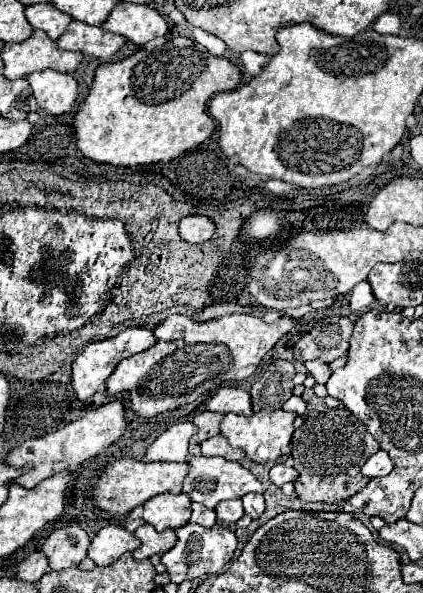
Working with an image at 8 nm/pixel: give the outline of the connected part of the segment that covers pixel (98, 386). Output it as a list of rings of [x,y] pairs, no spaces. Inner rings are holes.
[[[128,326],[128,328],[120,330],[118,336],[114,336],[114,338],[90,342],[78,354],[78,358],[72,364],[72,384],[74,384],[76,396],[80,400],[88,400],[92,394],[104,392],[106,390],[106,380],[114,372],[118,362],[126,360],[126,358],[130,358],[130,356],[134,356],[138,352],[148,350],[152,344],[156,344],[156,336],[154,336],[154,328],[152,326]]]

